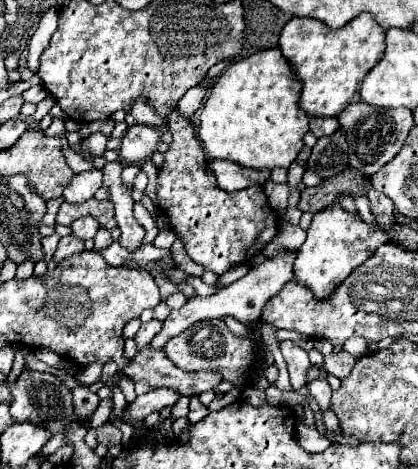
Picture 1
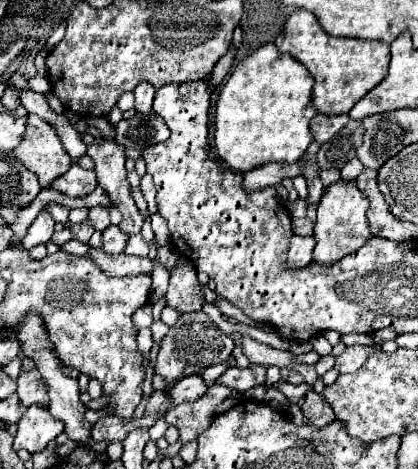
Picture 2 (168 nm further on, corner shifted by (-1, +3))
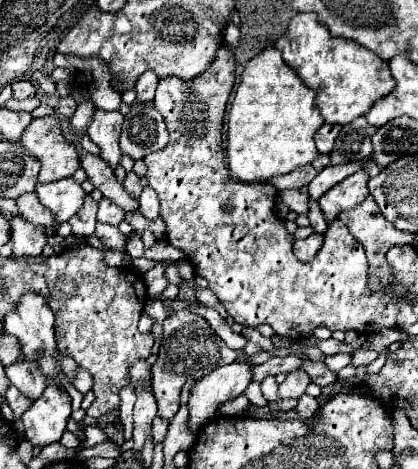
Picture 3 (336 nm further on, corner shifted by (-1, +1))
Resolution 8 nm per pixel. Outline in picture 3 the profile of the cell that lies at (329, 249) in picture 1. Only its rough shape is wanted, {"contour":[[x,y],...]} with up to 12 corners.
{"contour":[[357,171],[319,199],[325,221],[369,195],[367,173]]}

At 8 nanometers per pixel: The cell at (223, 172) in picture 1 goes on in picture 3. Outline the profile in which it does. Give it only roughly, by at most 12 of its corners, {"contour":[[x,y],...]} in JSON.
{"contour":[[311,165],[287,175],[271,177],[267,183],[283,189],[301,189],[315,175]]}

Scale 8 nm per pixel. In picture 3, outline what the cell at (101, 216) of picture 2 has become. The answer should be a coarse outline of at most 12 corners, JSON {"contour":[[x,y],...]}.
{"contour":[[109,199],[99,201],[99,223],[119,225],[123,209]]}

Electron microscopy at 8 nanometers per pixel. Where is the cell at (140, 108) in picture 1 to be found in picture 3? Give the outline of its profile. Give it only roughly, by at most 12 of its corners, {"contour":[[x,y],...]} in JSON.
{"contour":[[153,71],[135,85],[137,103],[151,103],[159,79]]}

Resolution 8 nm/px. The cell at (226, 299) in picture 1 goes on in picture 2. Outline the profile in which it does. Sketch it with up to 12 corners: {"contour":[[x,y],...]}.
{"contour":[[293,235],[289,267],[313,261],[315,237]]}

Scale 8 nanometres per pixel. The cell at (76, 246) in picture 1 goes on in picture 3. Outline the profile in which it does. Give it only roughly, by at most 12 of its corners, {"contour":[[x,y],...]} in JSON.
{"contour":[[87,197],[69,219],[73,235],[89,237],[97,225],[97,203]]}

